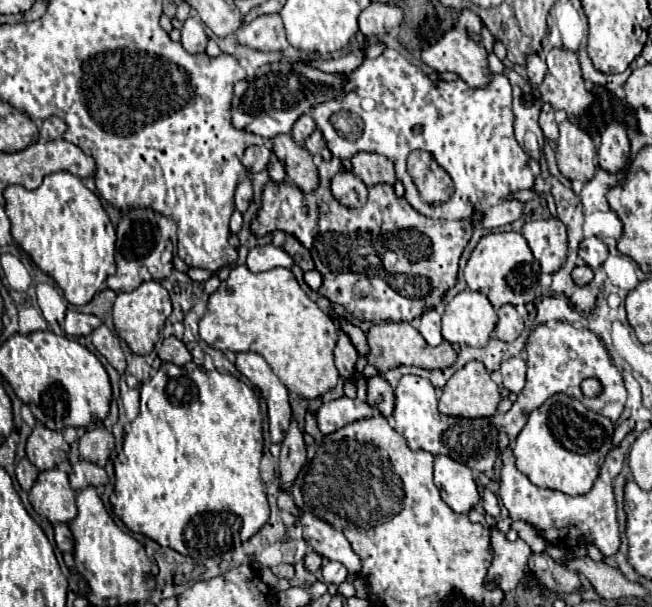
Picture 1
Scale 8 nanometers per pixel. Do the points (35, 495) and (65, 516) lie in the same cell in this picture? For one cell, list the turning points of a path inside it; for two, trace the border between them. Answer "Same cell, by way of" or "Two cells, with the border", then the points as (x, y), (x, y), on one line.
Same cell, by way of (47, 487)

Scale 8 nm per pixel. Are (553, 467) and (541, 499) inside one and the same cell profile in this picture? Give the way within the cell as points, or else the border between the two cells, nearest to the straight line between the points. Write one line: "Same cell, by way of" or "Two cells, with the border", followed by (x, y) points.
Two cells, with the border (515, 458), (516, 468), (522, 474), (525, 474), (530, 479), (530, 482), (537, 487), (559, 490), (570, 496), (583, 496), (586, 494)

